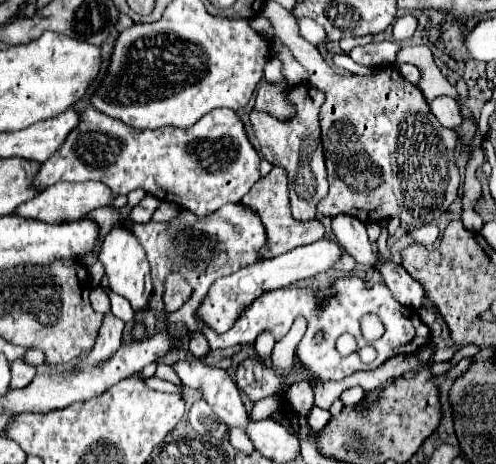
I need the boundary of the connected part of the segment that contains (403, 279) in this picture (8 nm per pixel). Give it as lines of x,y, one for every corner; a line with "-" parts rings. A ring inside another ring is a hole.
387,263
385,267
381,267
381,273
383,273
383,281
387,283
393,297
401,305
405,305
409,309
419,309
421,307
421,301
425,297
423,287
415,279
411,279
411,275
401,265

